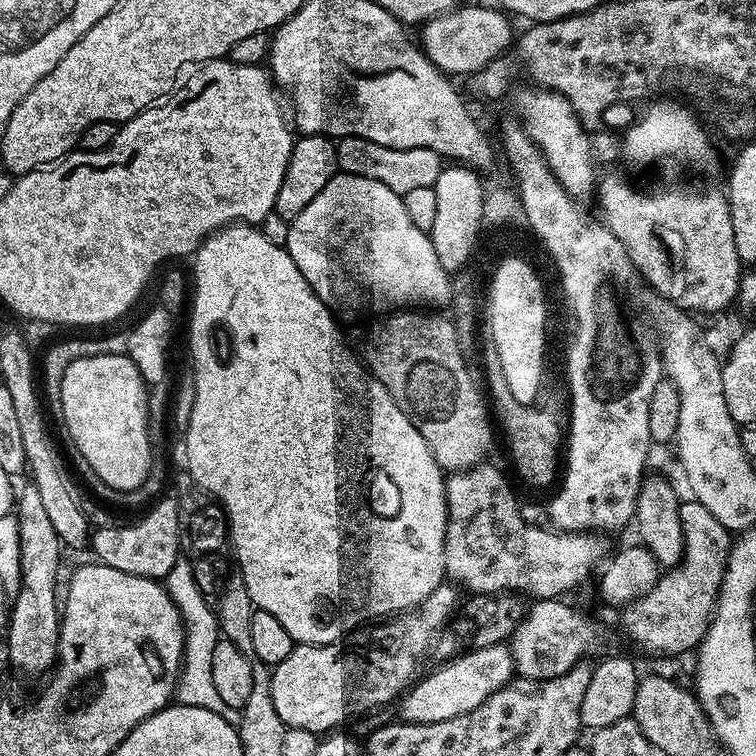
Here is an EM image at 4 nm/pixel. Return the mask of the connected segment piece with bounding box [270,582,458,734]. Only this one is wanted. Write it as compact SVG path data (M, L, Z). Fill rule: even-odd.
M445 582L430 590L430 594L426 594L426 598L422 598L422 602L414 607L405 608L371 626L361 626L342 640L335 640L332 644L296 644L292 647L290 654L286 654L286 658L282 658L282 662L271 669L270 694L274 698L274 710L278 710L278 718L282 718L285 729L297 728L328 734L336 730L332 728L347 720L363 718L370 712L391 705L392 699L395 701L403 697L421 675L420 667L433 651L434 641L445 625L457 615L455 591L457 589L451 583Z

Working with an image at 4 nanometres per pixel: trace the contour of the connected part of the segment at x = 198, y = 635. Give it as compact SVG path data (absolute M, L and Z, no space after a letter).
M176 560L170 574L164 578L164 585L184 622L184 662L180 669L180 679L176 682L175 703L205 708L226 718L226 722L233 726L239 725L240 709L226 706L214 686L214 646L222 639L222 633L202 590L198 590L198 582L194 582L194 570L187 560Z

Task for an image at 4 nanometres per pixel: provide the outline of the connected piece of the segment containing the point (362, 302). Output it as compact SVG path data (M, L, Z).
M340 172L322 186L314 202L291 220L287 228L286 247L290 258L294 258L314 294L318 294L321 302L341 321L395 314L401 310L440 310L443 304L453 303L454 284L450 273L438 262L431 235L410 222L403 196L390 190L390 186L382 186L382 182L374 182L374 178Z

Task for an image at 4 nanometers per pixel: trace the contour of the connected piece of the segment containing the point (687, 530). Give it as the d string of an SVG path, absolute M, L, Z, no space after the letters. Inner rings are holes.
M694 498L689 499L689 504L688 501L681 503L680 521L684 535L684 556L680 563L665 571L659 582L642 598L627 605L620 616L625 634L638 647L648 652L661 652L664 656L680 656L683 652L699 649L716 611L716 593L724 580L730 551L728 529Z

